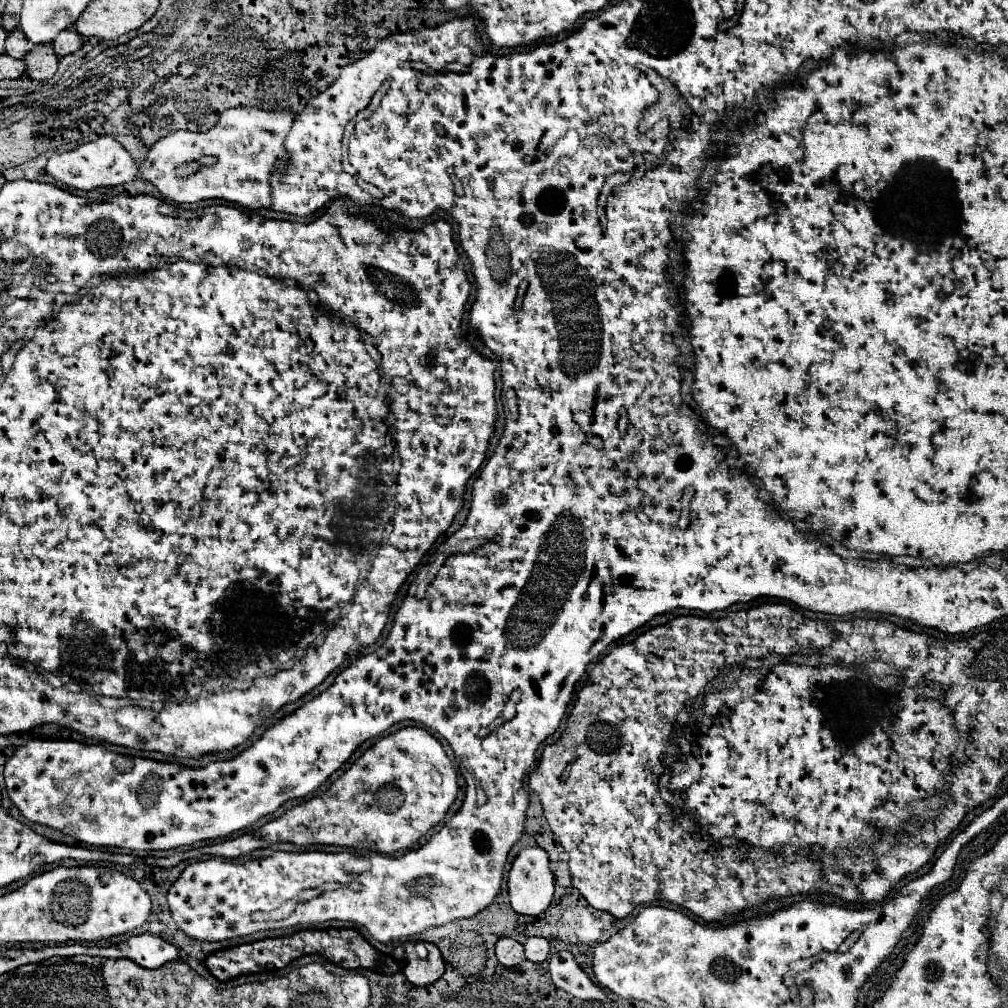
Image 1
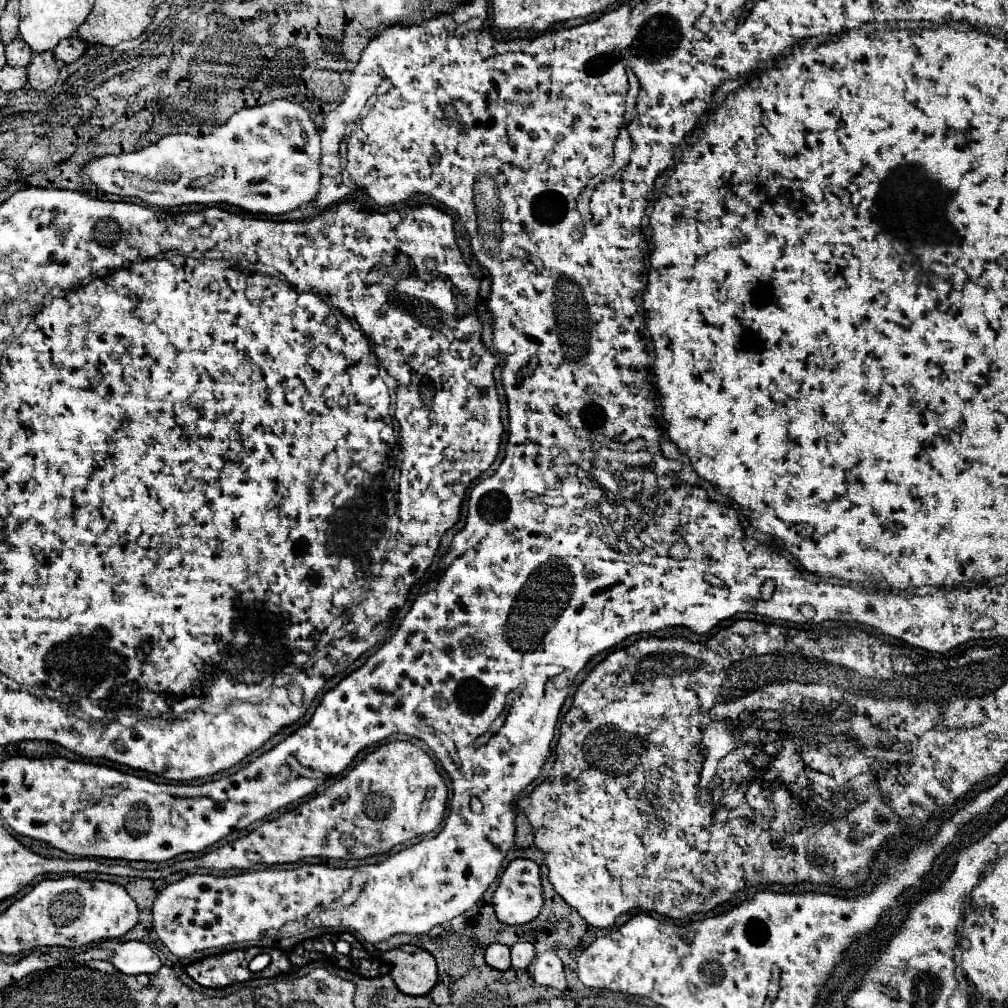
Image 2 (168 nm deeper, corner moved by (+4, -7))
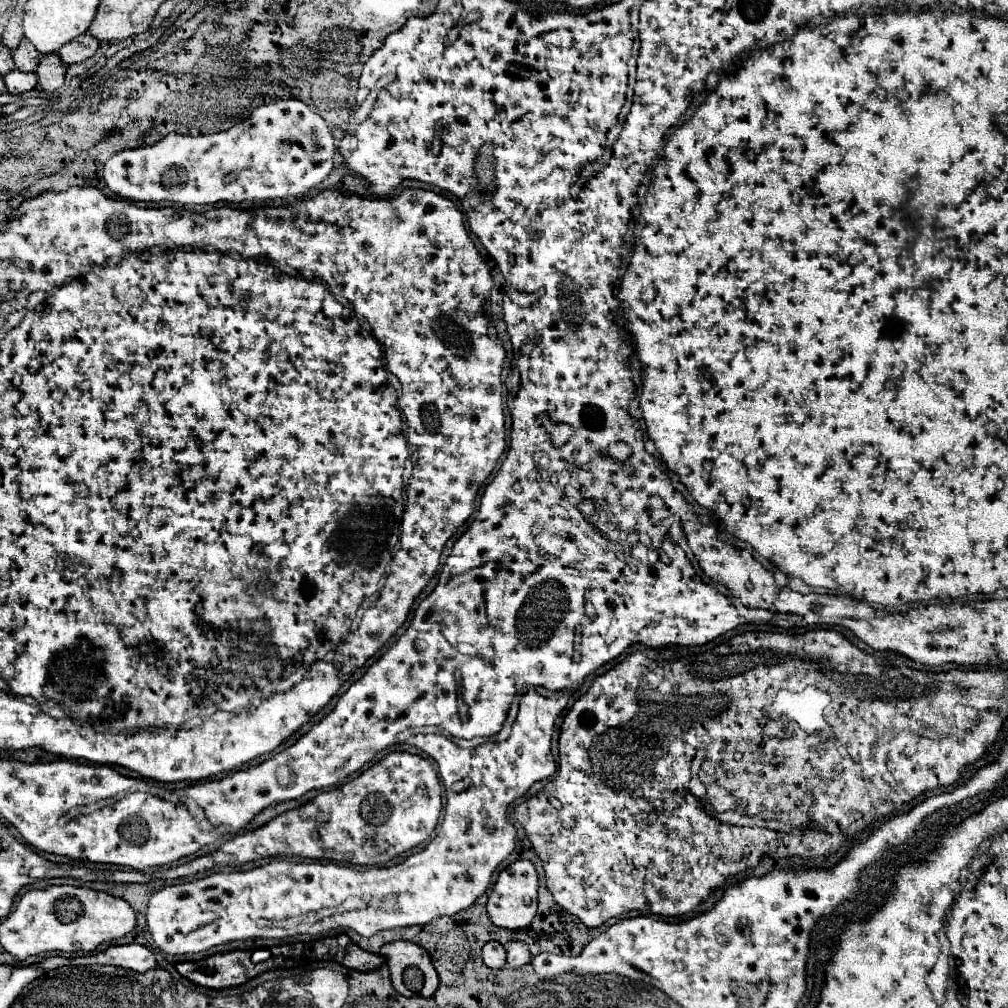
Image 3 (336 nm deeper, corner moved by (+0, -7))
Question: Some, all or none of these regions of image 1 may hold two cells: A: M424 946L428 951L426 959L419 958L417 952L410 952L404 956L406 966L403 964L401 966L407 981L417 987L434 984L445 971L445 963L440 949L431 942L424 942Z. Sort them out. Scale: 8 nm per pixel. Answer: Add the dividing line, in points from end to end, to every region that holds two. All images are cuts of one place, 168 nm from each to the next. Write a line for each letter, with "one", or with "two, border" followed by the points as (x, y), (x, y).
A: one

